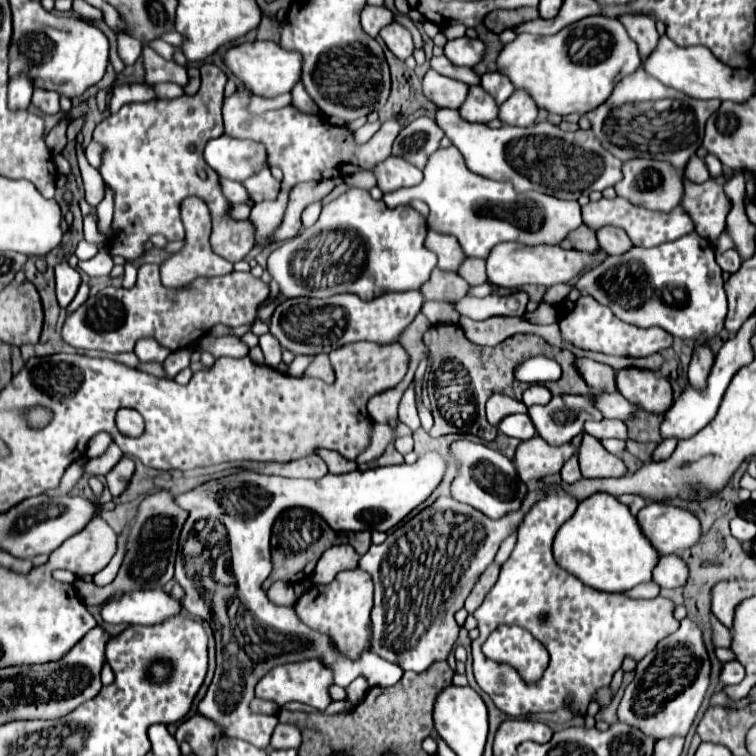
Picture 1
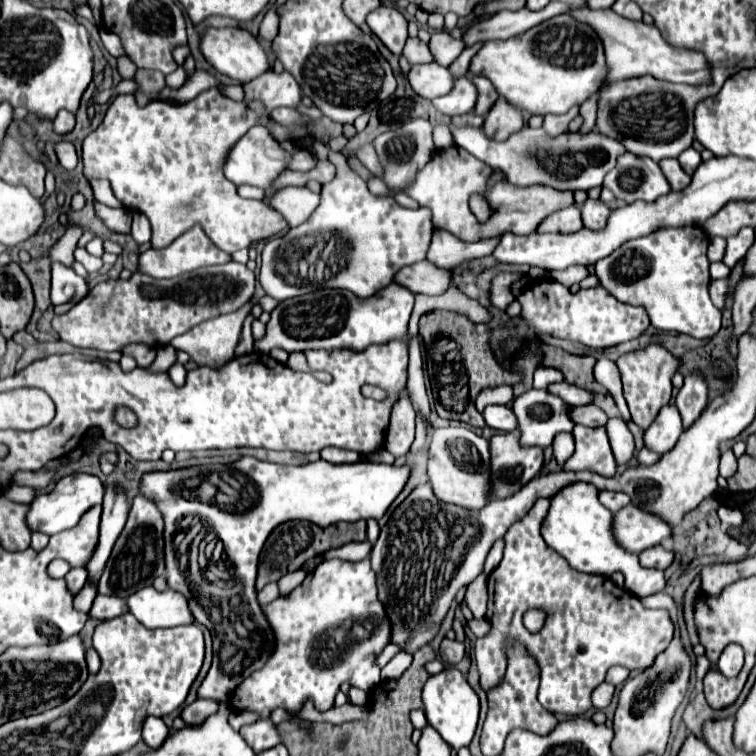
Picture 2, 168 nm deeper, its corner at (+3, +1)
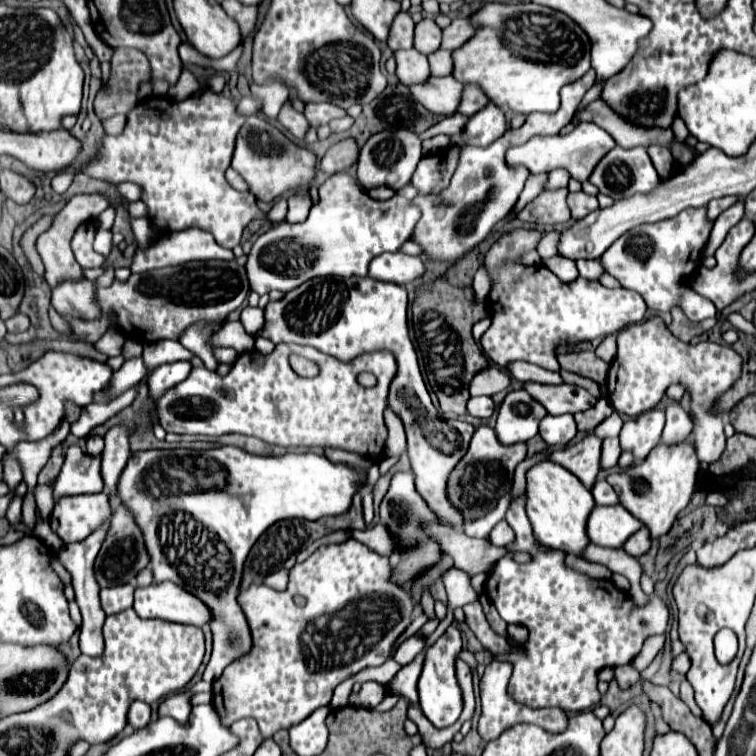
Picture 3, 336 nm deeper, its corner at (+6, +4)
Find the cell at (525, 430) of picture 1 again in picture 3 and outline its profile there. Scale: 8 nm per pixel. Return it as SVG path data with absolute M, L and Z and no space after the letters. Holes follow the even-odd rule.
M470 397L468 413L480 419L488 419L494 413L494 401L490 397Z

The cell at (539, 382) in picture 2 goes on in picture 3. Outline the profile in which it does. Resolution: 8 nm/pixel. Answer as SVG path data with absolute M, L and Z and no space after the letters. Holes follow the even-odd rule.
M526 229L512 231L508 235L500 237L500 241L496 241L492 245L492 249L488 251L486 261L484 261L488 273L494 279L494 287L488 295L488 309L492 313L492 325L482 335L480 343L484 347L484 353L490 357L490 361L502 369L506 369L512 361L526 361L526 363L559 372L560 366L555 353L558 343L577 344L578 341L594 341L594 339L606 337L610 333L616 333L616 331L624 329L626 325L640 323L640 321L644 321L644 315L646 315L646 303L636 291L628 291L622 287L606 289L598 281L590 281L584 277L578 277L572 283L564 283L546 267L520 265L518 263L520 255L526 251L532 251L536 247L536 243L540 241L540 237L542 235L538 231L526 231Z

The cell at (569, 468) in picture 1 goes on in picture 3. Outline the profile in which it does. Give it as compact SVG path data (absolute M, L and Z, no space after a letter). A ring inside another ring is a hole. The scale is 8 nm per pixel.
M546 415L540 421L540 435L546 445L568 445L576 437L576 423L572 415Z

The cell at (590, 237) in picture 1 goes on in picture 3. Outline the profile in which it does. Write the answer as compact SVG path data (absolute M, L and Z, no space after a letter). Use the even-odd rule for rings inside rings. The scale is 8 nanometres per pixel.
M558 189L558 191L542 191L532 203L526 205L526 209L518 215L522 223L532 223L532 225L556 225L556 223L566 223L570 219L570 209L566 203L568 189Z

